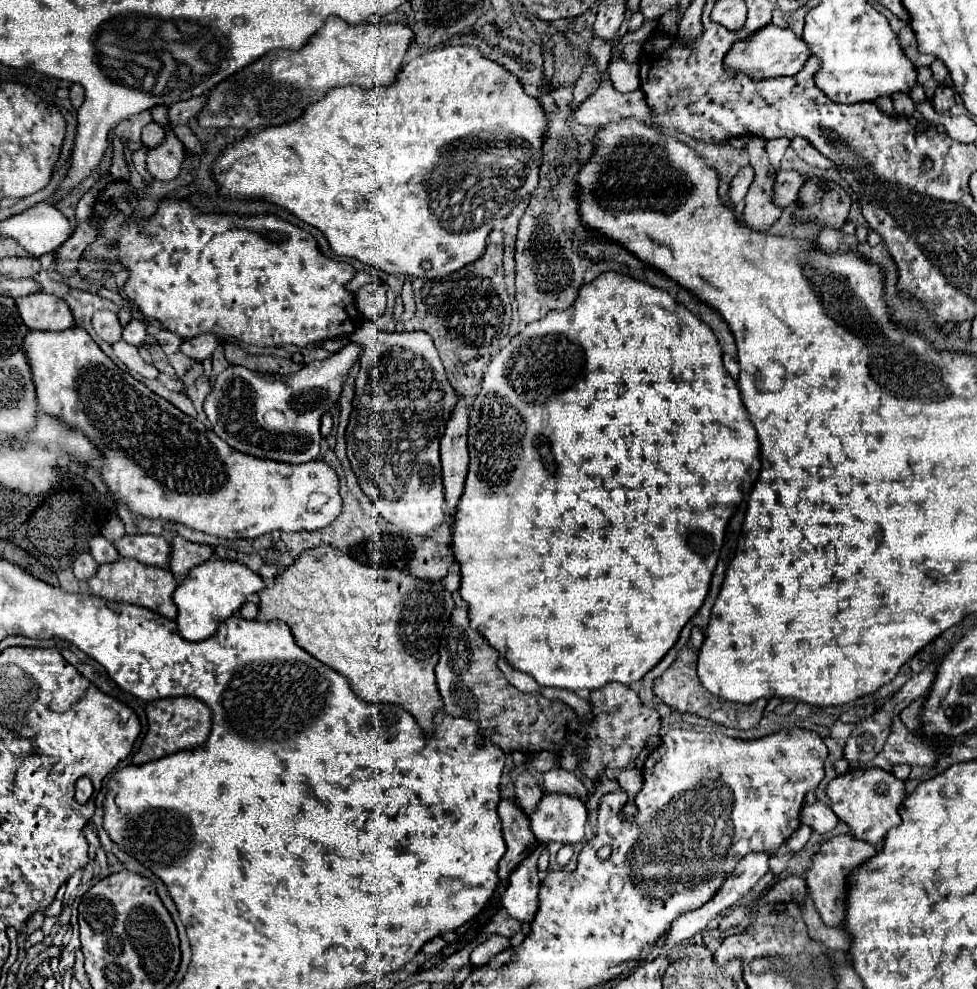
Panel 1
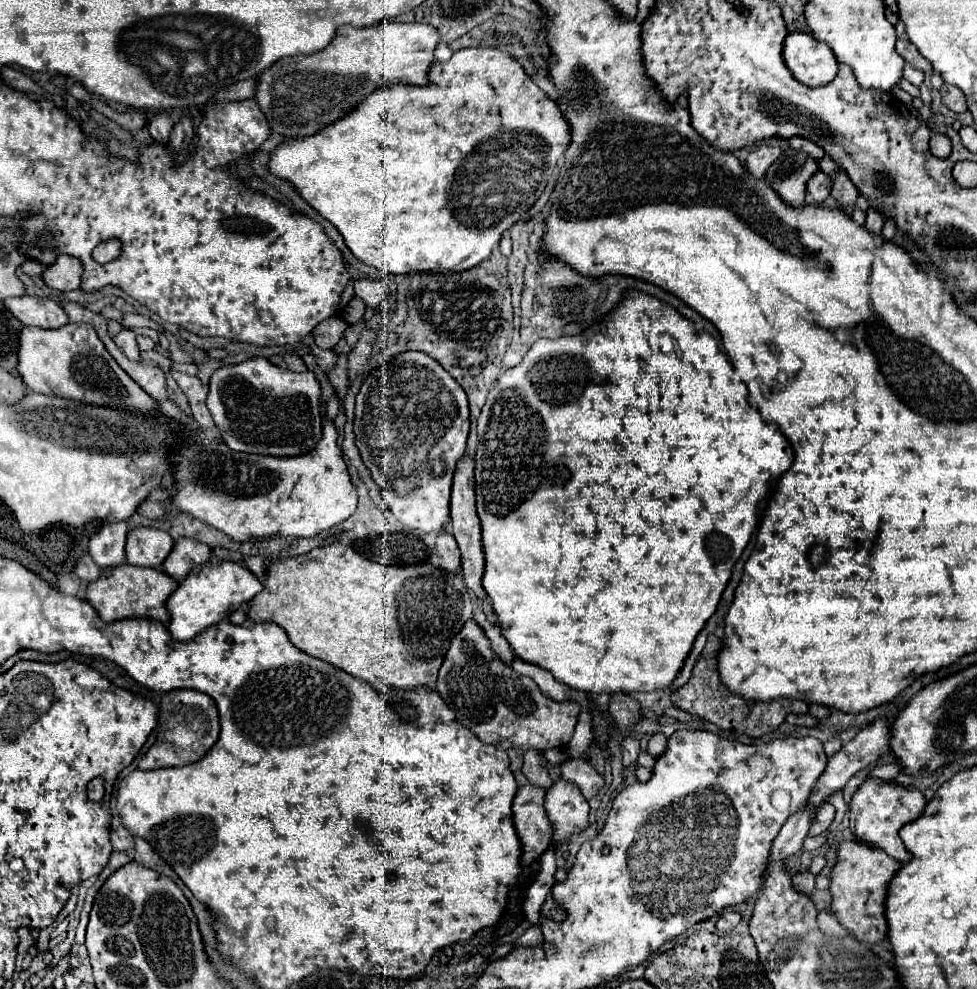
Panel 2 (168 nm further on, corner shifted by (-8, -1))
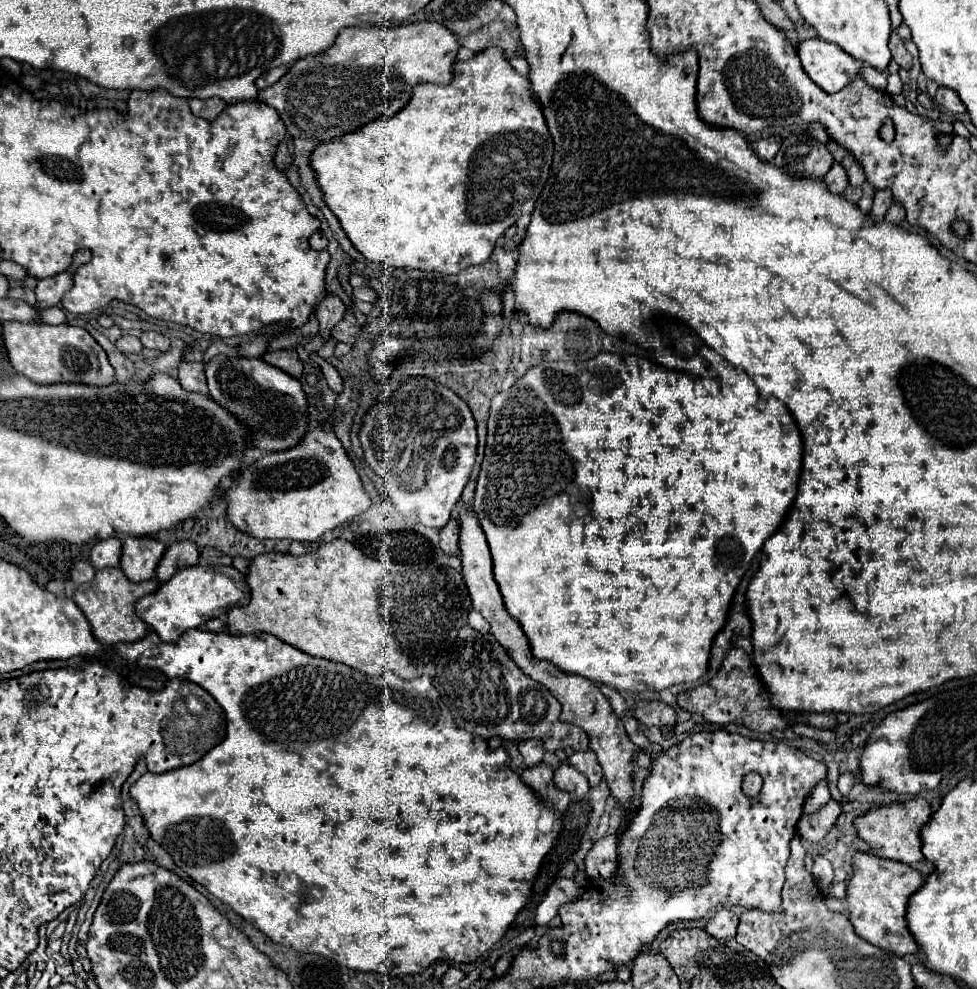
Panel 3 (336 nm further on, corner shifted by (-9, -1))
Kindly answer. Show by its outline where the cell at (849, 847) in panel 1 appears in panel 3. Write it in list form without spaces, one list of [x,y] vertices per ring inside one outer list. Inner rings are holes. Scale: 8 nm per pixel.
[[[857,852],[853,856],[853,878],[847,884],[847,906],[849,906],[849,916],[855,926],[855,932],[865,938],[867,942],[889,950],[897,956],[907,956],[907,954],[917,954],[919,944],[915,938],[911,938],[911,932],[907,930],[907,904],[909,896],[923,886],[925,878],[913,870],[907,864],[895,862],[895,860],[883,860],[873,854]]]

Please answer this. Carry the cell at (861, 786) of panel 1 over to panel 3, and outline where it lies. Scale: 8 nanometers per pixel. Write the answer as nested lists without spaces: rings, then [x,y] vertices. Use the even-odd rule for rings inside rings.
[[[913,798],[905,804],[891,804],[891,806],[883,806],[883,808],[875,808],[869,814],[861,816],[855,820],[855,828],[859,838],[863,838],[869,846],[871,852],[879,858],[889,858],[889,860],[897,860],[903,862],[907,866],[913,866],[917,872],[921,872],[925,878],[931,874],[933,864],[927,862],[927,858],[921,852],[921,826],[927,824],[927,820],[931,818],[933,810],[931,804],[925,798]]]

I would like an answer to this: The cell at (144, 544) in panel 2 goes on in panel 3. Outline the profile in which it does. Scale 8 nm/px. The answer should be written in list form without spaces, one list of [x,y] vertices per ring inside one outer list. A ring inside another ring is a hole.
[[[125,536],[121,550],[121,568],[133,582],[151,580],[155,568],[165,552],[165,544],[157,538],[133,538]]]

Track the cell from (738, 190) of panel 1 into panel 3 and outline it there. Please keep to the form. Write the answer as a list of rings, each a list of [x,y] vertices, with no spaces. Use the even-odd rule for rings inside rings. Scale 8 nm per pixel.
[[[771,136],[771,138],[759,138],[759,140],[755,140],[751,146],[753,146],[753,150],[759,154],[759,158],[771,162],[771,160],[775,158],[777,150],[779,150],[779,142],[781,142],[779,138]]]

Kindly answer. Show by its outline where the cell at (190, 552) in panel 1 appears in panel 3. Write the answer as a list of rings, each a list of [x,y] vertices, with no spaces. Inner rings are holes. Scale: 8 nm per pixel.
[[[181,540],[181,542],[175,542],[171,544],[159,566],[157,566],[157,580],[159,582],[167,582],[177,570],[185,568],[185,566],[195,566],[199,562],[199,550],[197,550],[197,544],[191,542],[191,540]]]

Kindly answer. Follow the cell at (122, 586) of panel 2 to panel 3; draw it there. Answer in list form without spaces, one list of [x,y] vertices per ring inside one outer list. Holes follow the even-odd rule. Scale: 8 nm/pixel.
[[[105,568],[105,570],[97,570],[95,578],[87,586],[79,586],[75,590],[73,602],[79,606],[79,610],[83,610],[85,618],[89,620],[95,640],[113,648],[119,642],[127,642],[127,644],[137,642],[147,634],[149,626],[137,618],[137,614],[133,612],[133,604],[157,588],[159,582],[155,578],[137,584],[131,582],[121,568]]]

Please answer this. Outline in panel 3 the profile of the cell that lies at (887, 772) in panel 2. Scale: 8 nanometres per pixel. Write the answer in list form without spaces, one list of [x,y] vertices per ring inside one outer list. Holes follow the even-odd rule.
[[[851,772],[840,775],[837,782],[837,788],[843,797],[846,797],[849,794],[857,780],[857,775]]]

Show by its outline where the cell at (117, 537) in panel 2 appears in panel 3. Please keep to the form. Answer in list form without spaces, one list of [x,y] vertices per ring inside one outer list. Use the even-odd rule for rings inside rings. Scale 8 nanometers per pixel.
[[[107,538],[91,548],[89,560],[97,570],[101,570],[101,568],[119,566],[119,556],[121,556],[121,542],[117,538]]]

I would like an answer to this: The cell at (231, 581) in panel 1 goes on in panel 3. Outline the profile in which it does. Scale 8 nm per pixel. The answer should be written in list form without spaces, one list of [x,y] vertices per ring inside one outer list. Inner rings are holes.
[[[197,564],[181,568],[175,578],[169,578],[155,590],[135,602],[135,614],[153,628],[163,642],[175,642],[185,630],[201,628],[207,620],[221,616],[233,606],[243,606],[250,601],[250,588],[245,575],[231,566]]]

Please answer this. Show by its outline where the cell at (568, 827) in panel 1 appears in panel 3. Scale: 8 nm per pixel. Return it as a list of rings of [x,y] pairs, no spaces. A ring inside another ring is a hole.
[[[565,758],[561,762],[561,766],[555,770],[555,784],[561,788],[561,790],[567,790],[571,792],[577,800],[581,800],[585,794],[587,794],[587,778],[575,770],[569,760]]]

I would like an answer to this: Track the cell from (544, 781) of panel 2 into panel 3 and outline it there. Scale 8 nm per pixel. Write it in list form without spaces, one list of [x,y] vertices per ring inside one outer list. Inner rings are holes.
[[[523,740],[523,742],[519,742],[519,752],[523,754],[527,766],[535,766],[537,762],[543,760],[545,748],[543,748],[543,742],[539,742],[539,740]]]

